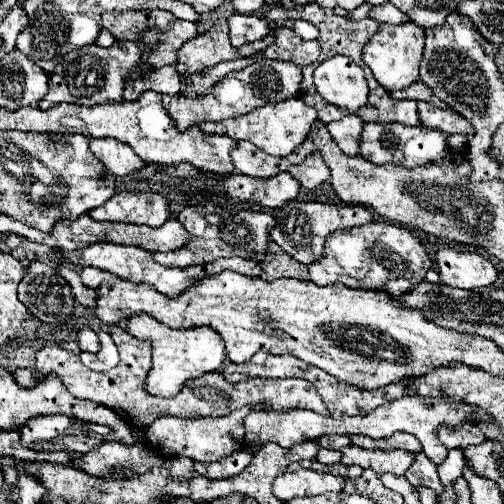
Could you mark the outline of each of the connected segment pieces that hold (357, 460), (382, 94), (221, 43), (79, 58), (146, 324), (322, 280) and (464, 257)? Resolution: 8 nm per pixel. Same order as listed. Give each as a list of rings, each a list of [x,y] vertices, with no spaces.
[[[356,445],[342,449],[344,465],[360,465],[362,469],[374,469],[376,473],[392,473],[392,475],[404,475],[406,469],[414,461],[414,453],[408,451],[370,451],[360,449]]]
[[[366,69],[366,79],[370,85],[370,103],[359,110],[358,115],[364,123],[376,121],[376,123],[402,123],[402,125],[412,125],[420,127],[420,117],[418,117],[418,105],[416,101],[396,101],[388,95],[384,87],[372,77],[372,73]]]
[[[218,19],[206,33],[194,37],[192,41],[184,43],[178,51],[178,61],[186,63],[192,73],[202,71],[206,67],[214,67],[222,61],[232,61],[240,57],[250,57],[258,51],[264,51],[268,45],[276,41],[276,35],[270,33],[260,41],[248,43],[240,49],[234,49],[228,39],[228,21]]]
[[[146,31],[144,39],[140,43],[132,41],[118,41],[110,49],[98,47],[98,45],[86,45],[72,49],[68,55],[64,55],[62,63],[50,73],[50,89],[48,93],[38,101],[38,109],[46,111],[56,103],[76,103],[84,107],[108,103],[108,101],[122,101],[122,89],[124,83],[138,63],[142,63],[142,49],[144,47],[154,47],[160,39],[160,31]]]
[[[134,315],[126,321],[126,331],[144,339],[152,345],[152,369],[146,377],[146,391],[158,397],[174,397],[182,391],[188,379],[196,379],[204,373],[218,371],[224,363],[224,341],[216,331],[208,331],[208,327],[196,327],[188,331],[172,331],[168,327],[160,327],[156,319],[148,319],[148,315]]]
[[[374,221],[362,227],[352,227],[336,231],[328,237],[324,259],[312,263],[310,279],[318,285],[332,285],[336,281],[352,289],[376,289],[386,291],[394,299],[412,291],[418,283],[424,281],[428,269],[432,269],[432,259],[418,241],[418,237],[396,225],[382,225],[384,221]]]
[[[440,249],[436,253],[442,281],[458,289],[482,289],[496,283],[496,267],[480,253]]]

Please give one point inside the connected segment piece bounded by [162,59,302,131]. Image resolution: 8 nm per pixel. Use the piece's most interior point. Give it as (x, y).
(266, 81)

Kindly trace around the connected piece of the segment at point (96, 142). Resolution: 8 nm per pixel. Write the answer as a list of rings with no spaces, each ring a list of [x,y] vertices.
[[[90,139],[90,151],[112,175],[124,177],[146,165],[128,145],[118,139]]]

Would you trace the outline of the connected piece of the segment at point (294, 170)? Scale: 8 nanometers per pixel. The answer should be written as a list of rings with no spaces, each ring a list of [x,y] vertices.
[[[314,153],[314,155],[308,155],[300,165],[294,165],[288,169],[294,179],[300,181],[300,185],[308,191],[320,187],[322,183],[326,183],[330,179],[330,171],[328,167],[324,165],[322,161],[322,155],[320,153]]]

